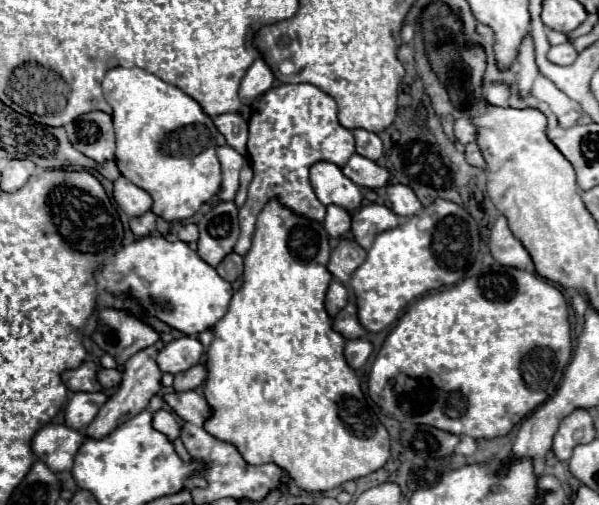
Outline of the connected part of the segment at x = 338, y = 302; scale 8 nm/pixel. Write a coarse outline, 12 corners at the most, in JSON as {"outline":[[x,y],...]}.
{"outline":[[331,281],[325,309],[335,317],[347,305],[347,289]]}

